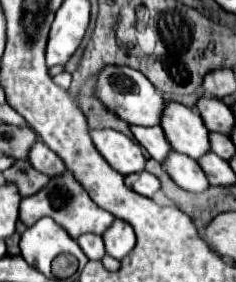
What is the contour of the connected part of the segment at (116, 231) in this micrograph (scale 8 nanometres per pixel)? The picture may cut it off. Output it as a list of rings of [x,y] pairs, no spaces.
[[[114,220],[110,230],[106,230],[106,234],[102,234],[102,240],[104,240],[106,252],[110,256],[114,256],[116,260],[120,260],[134,248],[136,236],[134,236],[134,230],[128,222]]]

